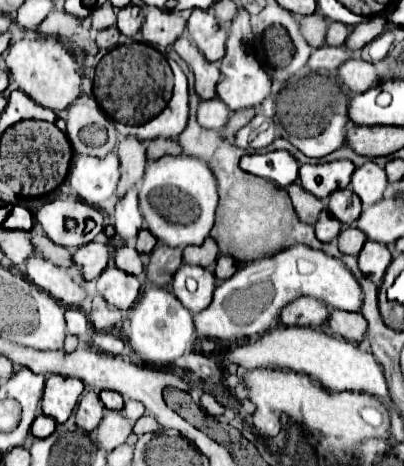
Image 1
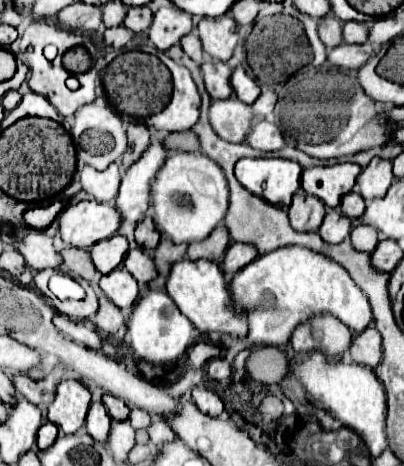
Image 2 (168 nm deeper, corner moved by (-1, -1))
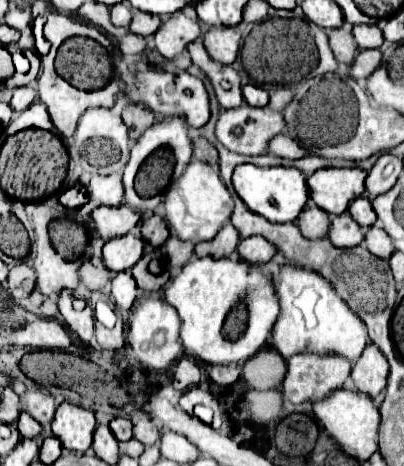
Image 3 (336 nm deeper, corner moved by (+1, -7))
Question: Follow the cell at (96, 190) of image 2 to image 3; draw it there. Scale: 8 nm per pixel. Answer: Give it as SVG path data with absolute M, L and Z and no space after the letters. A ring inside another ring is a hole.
M121 174L109 176L93 176L87 192L91 200L97 200L103 206L121 206L123 204L123 182Z

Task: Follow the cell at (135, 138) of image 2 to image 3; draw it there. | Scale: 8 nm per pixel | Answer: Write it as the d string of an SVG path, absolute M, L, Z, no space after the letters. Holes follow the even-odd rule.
M127 102L123 108L123 122L129 128L129 138L137 140L137 136L155 122L155 114L143 102Z

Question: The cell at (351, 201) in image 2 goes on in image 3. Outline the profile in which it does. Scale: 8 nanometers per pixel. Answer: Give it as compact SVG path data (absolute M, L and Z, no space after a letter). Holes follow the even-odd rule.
M357 198L353 200L353 204L349 206L349 214L353 216L353 220L357 220L357 224L361 224L363 228L371 228L377 220L375 210L371 208L371 202L367 198Z

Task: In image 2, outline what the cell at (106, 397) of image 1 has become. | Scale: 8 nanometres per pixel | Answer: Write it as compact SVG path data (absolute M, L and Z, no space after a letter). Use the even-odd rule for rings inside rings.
M105 394L105 396L103 396L103 404L105 404L109 416L115 418L115 420L125 420L125 418L129 416L129 408L127 408L127 404L125 404L123 400L111 396L111 394Z

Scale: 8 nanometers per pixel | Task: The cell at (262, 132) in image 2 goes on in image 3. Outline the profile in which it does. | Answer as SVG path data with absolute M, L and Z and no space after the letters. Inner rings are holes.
M275 136L269 144L269 154L275 154L275 156L281 156L281 158L291 158L291 160L297 160L297 158L303 158L307 154L307 150L303 146L297 144L297 140L289 138L289 136Z

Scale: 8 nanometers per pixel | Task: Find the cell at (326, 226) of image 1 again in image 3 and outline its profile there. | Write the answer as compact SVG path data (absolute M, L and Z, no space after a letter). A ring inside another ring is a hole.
M343 212L341 216L333 218L331 230L329 230L329 238L333 240L333 244L341 246L341 248L349 248L349 246L359 246L365 240L365 228L361 228L349 212Z

